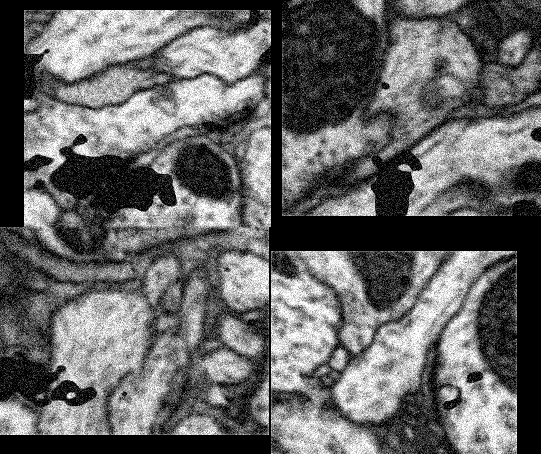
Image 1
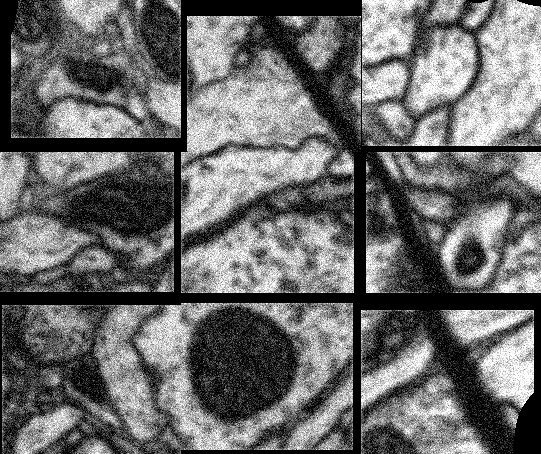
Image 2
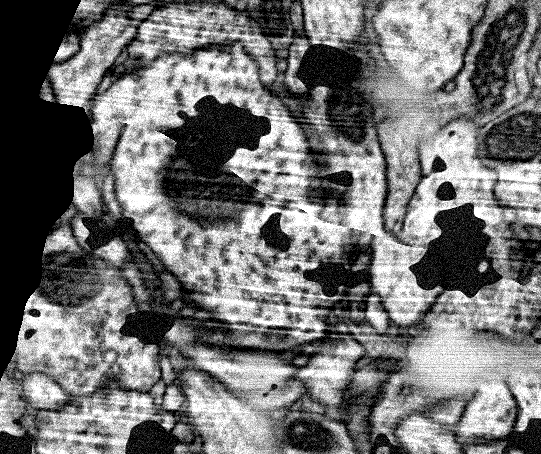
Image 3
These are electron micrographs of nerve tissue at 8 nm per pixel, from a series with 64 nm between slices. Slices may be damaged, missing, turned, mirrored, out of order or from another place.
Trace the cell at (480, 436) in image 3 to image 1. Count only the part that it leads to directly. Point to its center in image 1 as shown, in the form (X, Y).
(222, 367)

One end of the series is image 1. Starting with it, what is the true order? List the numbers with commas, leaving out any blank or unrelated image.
1, 2, 3

